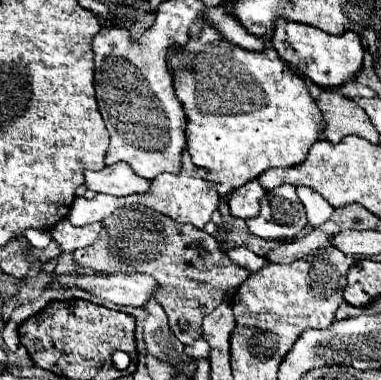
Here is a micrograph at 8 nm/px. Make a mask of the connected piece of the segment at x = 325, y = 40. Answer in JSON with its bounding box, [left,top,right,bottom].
[273,18,363,88]

